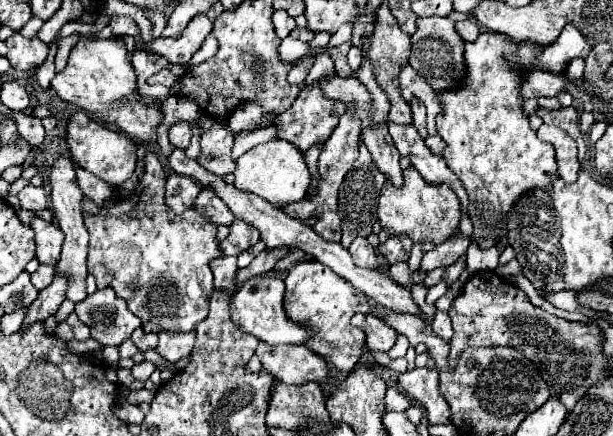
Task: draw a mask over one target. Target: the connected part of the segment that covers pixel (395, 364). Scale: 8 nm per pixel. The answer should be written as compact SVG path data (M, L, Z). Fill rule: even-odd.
M374 353L374 355L378 362L381 362L381 365L384 367L398 372L405 372L407 370L408 362L405 357L390 359L387 353Z

